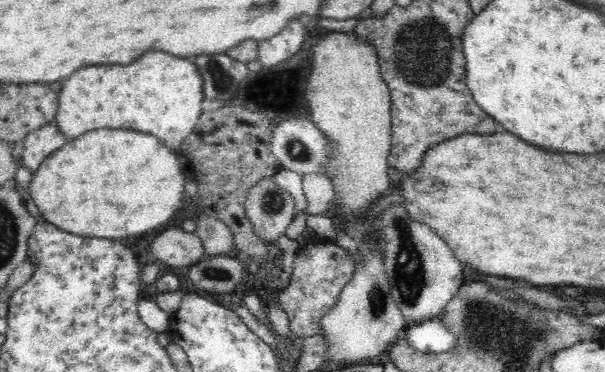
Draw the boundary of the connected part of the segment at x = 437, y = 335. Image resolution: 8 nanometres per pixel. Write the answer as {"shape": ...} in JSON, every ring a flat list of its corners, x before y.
{"shape":[[439,317,409,325,405,337,410,345,425,353,445,353,453,351,457,336,445,328]]}

